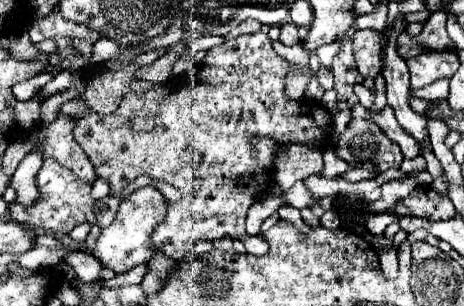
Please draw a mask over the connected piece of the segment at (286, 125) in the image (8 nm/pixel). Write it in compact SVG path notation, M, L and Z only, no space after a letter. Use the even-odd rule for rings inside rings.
M265 32L237 36L211 48L203 68L187 82L159 85L139 96L139 100L147 96L147 104L157 104L157 126L151 132L131 130L125 94L117 112L91 112L77 118L73 136L93 162L97 176L111 186L111 196L123 194L139 174L167 182L183 194L180 200L169 202L163 222L157 224L151 236L153 246L171 260L193 254L199 238L215 240L223 234L243 240L247 253L262 256L269 250L268 242L261 234L247 236L245 216L255 202L257 186L251 178L271 176L271 166L255 164L251 140L271 138L275 142L275 158L285 154L291 144L305 144L309 150L319 152L323 144L319 136L327 136L331 126L319 102L305 102L305 98L287 100L285 74L289 70L293 66L271 48ZM303 112L311 114L305 128Z

